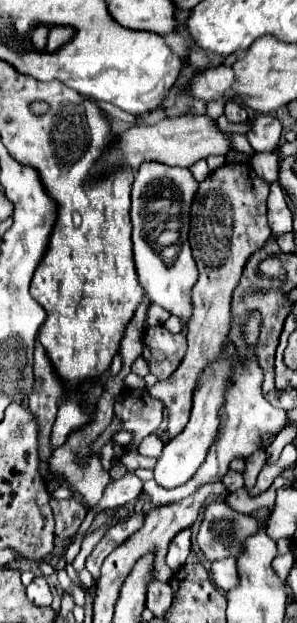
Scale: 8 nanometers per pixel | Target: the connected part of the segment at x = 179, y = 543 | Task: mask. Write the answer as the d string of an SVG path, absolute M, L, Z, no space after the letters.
M190 529L180 531L178 537L174 537L174 541L170 543L168 555L166 555L166 563L172 571L180 569L182 563L186 563L186 557L190 553Z

